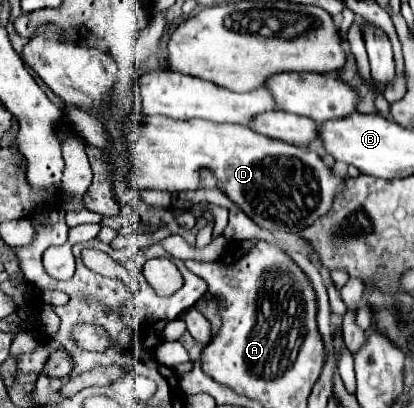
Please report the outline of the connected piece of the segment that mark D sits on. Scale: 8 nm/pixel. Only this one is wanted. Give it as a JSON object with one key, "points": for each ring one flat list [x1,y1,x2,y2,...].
{"points":[[146,117,144,125,126,125,124,135,136,161,134,187,170,193,200,189,200,169,208,169,216,175,218,189,258,227,268,231,298,233,310,227,328,213,332,201,344,189,344,179,336,177,318,153,270,139,250,127,244,129,244,125]]}

